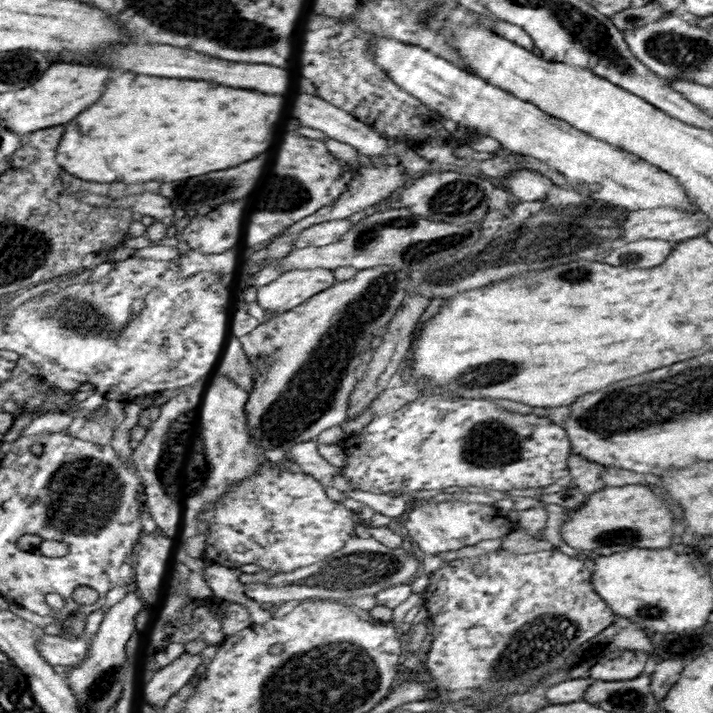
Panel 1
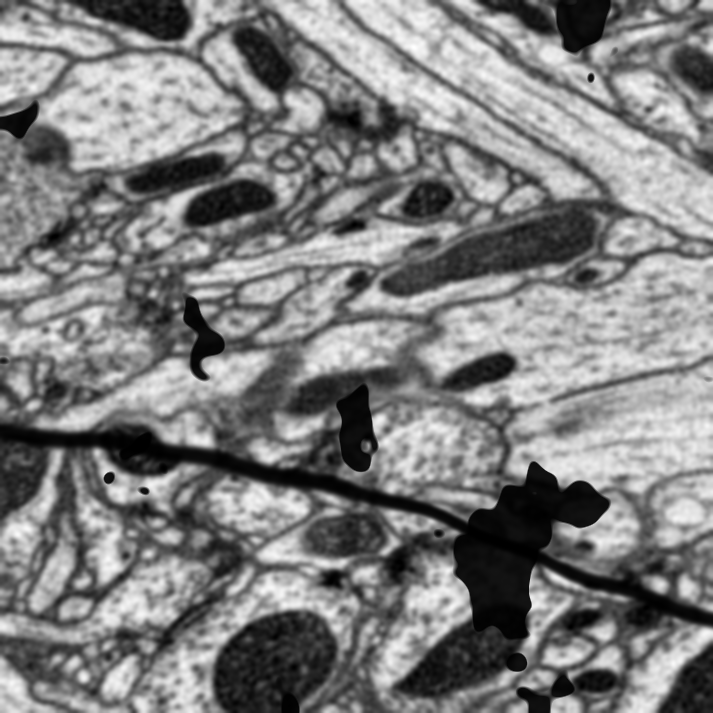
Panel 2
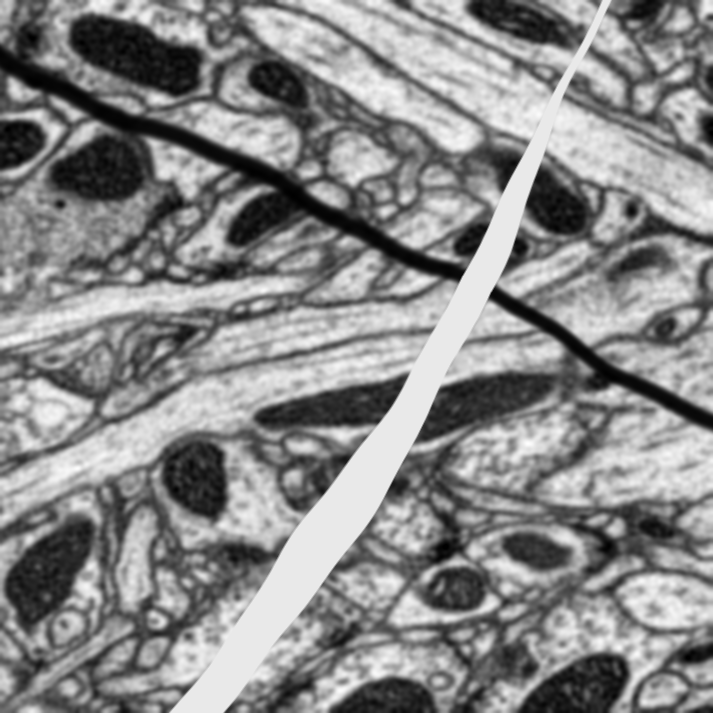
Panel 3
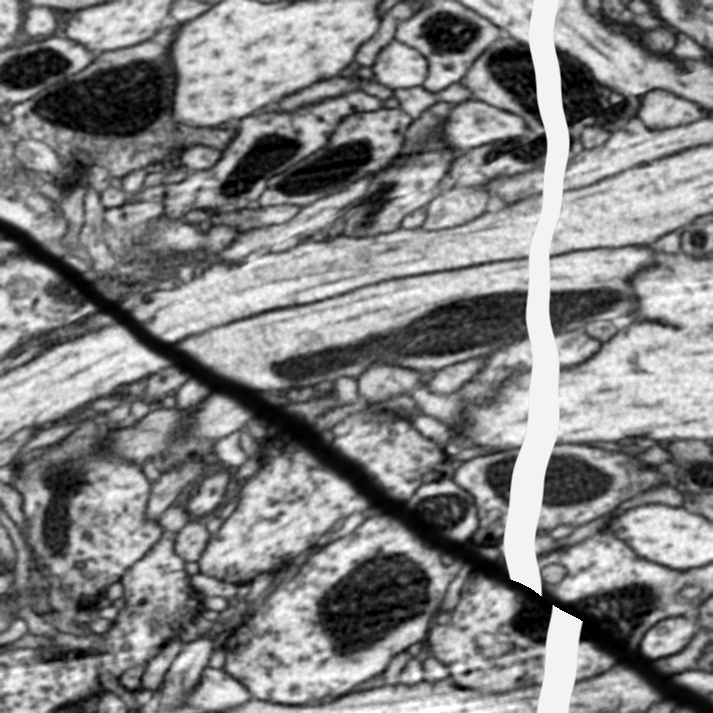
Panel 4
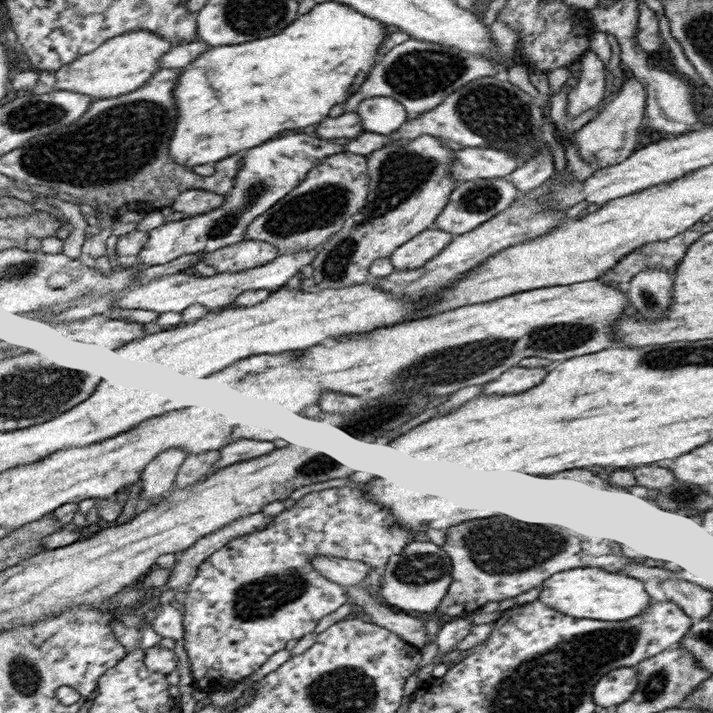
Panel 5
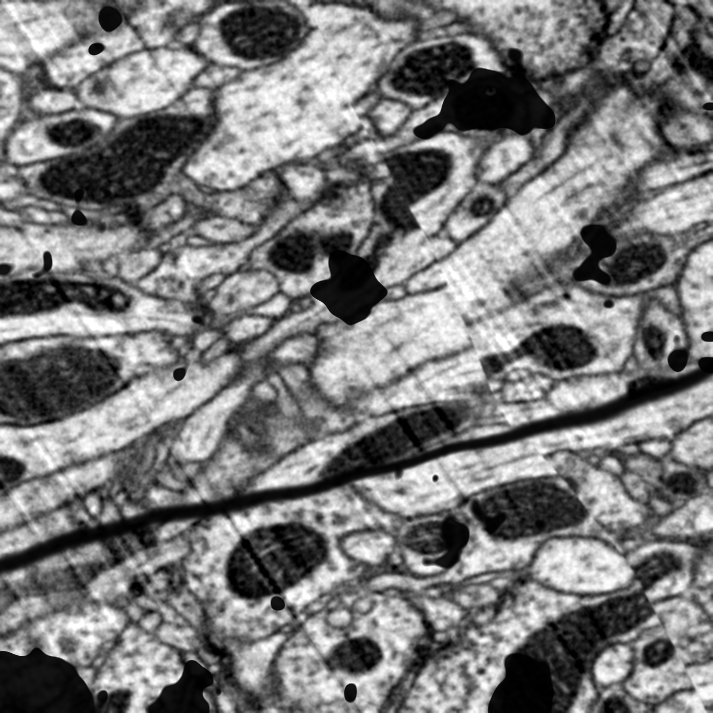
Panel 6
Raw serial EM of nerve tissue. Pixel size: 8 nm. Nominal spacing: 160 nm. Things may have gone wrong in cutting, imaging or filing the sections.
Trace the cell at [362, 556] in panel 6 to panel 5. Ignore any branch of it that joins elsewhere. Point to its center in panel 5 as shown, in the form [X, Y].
[344, 573]

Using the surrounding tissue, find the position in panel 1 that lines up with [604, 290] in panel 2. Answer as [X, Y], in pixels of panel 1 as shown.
[647, 276]

